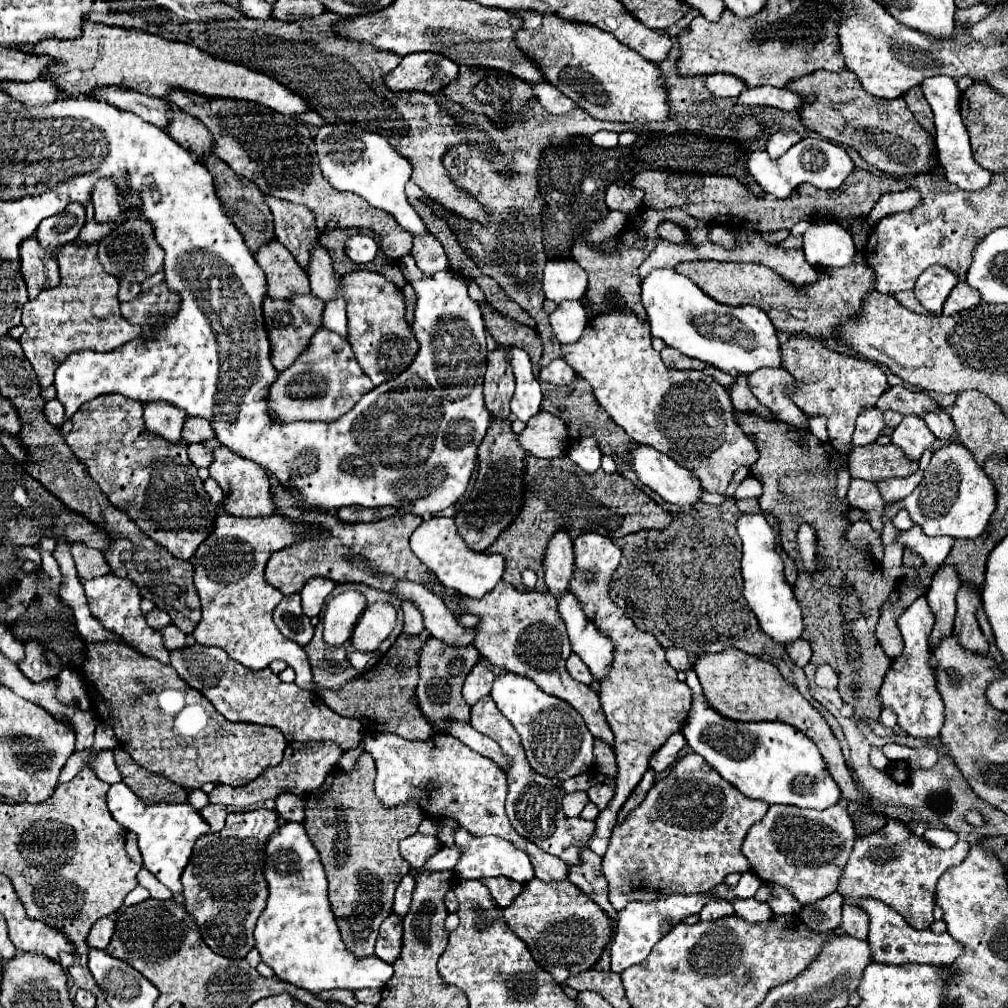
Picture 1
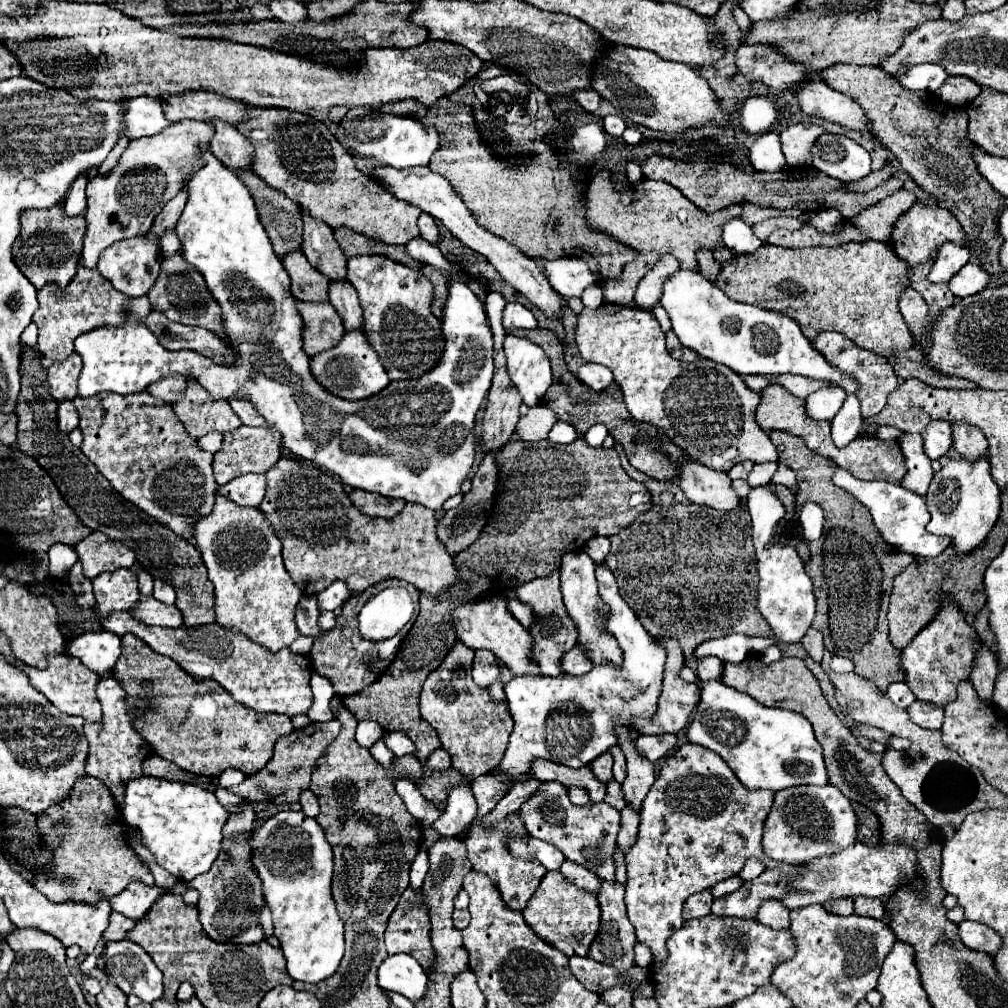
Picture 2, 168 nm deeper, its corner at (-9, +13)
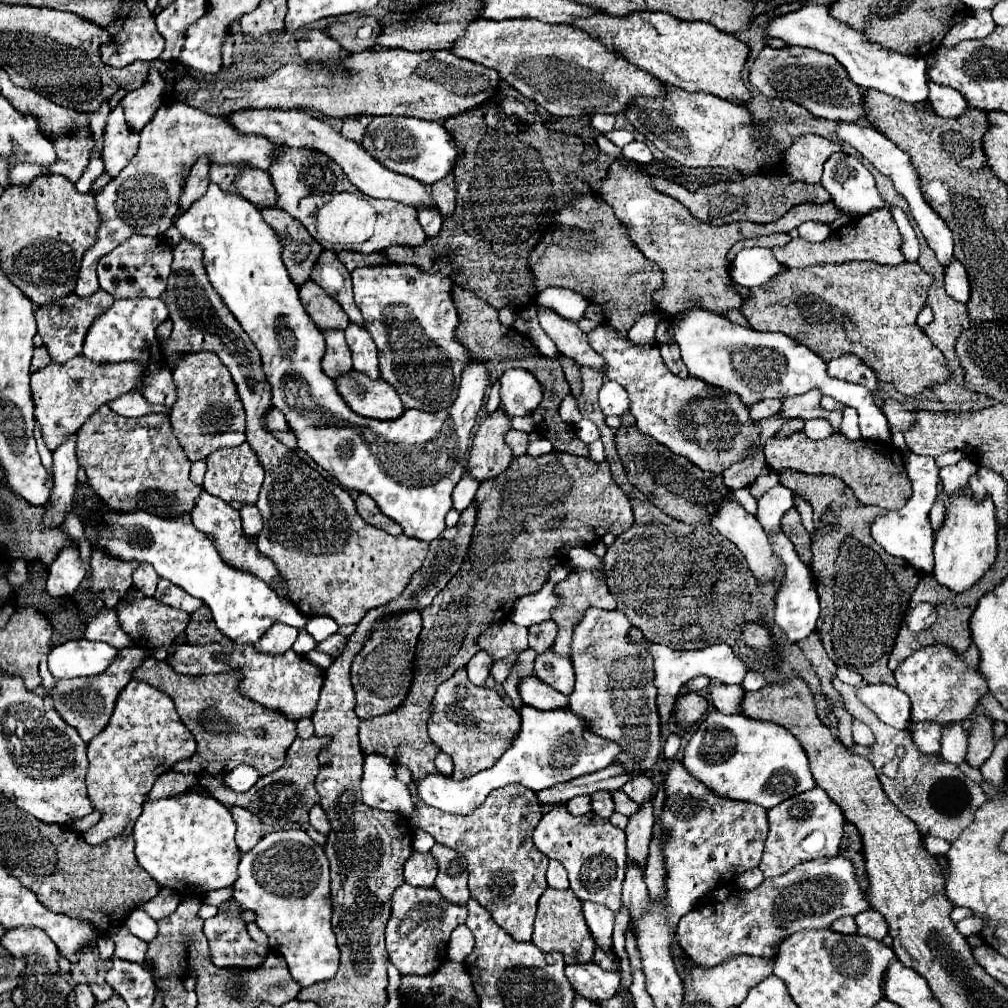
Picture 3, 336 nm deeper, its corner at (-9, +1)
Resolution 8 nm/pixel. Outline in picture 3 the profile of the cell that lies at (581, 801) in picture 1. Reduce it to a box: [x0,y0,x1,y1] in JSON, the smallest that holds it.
[566,796,592,816]

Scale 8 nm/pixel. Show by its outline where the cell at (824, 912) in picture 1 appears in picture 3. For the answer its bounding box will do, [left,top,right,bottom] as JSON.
[832,916,856,934]

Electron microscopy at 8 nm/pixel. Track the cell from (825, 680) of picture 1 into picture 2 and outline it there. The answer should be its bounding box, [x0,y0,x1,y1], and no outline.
[830,656,854,673]

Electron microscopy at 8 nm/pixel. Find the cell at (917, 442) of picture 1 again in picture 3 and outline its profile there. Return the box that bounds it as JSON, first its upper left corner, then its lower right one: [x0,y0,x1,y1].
[940,458,978,498]

